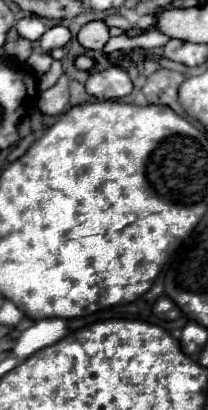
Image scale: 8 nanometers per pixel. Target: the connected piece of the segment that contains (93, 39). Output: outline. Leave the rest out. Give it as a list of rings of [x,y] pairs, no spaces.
[[[91,21],[81,27],[77,41],[91,51],[101,51],[109,39],[109,27],[103,21]]]

